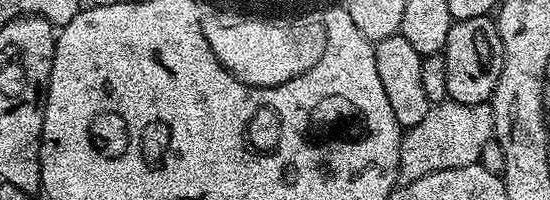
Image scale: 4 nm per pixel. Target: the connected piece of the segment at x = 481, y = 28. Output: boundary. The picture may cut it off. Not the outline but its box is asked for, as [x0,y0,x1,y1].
[445,16,504,104]

